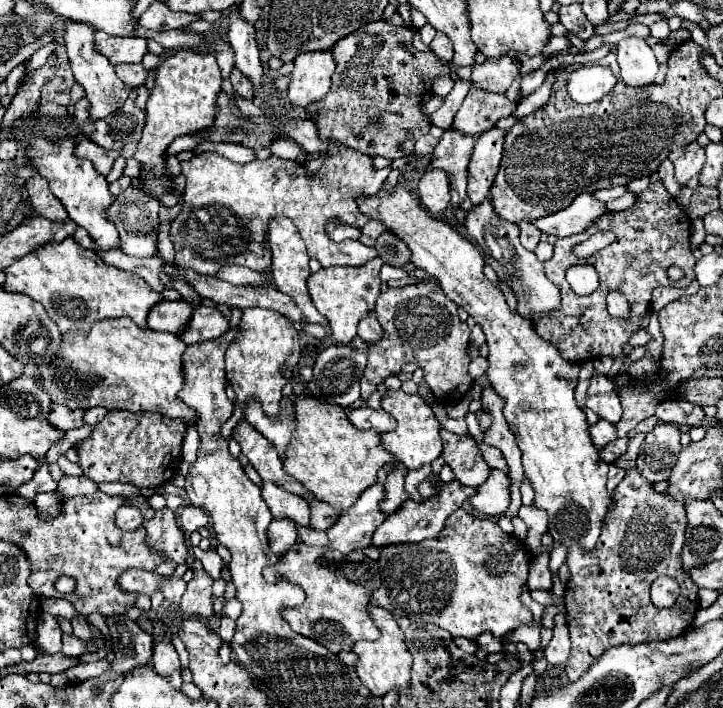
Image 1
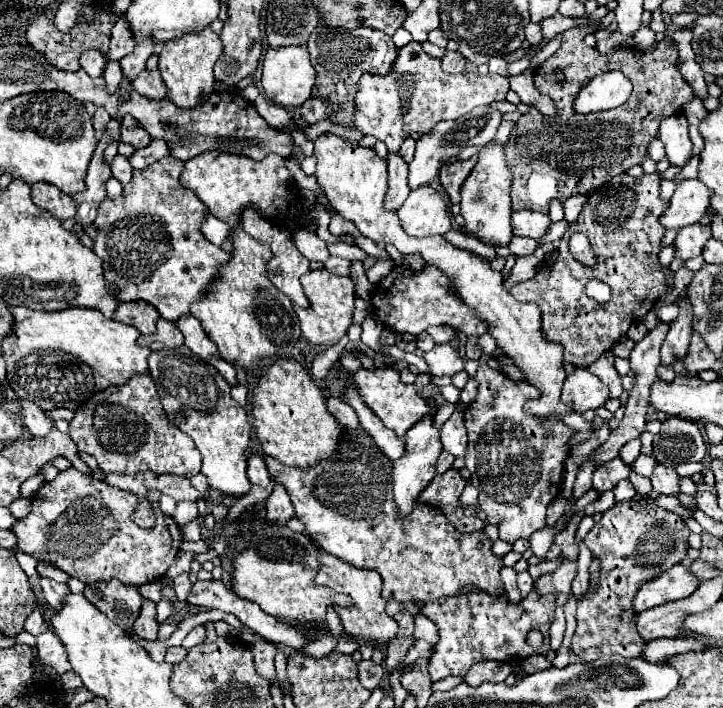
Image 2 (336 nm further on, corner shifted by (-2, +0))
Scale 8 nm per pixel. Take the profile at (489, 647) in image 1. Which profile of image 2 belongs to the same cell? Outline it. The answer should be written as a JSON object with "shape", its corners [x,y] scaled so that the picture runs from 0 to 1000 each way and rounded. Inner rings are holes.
{"shape":[[[656,835],[647,840],[628,840],[611,843],[584,855],[584,869],[589,869],[603,886],[609,905],[600,911],[595,928],[595,956],[598,962],[617,959],[620,953],[645,953],[647,945],[661,934],[722,934],[730,925],[741,922],[730,908],[728,900],[733,891],[744,888],[755,900],[755,922],[758,917],[758,888],[766,877],[769,863],[769,840],[747,840],[736,835],[719,852],[694,849],[686,840]],[[755,877],[755,880],[752,880]]]}

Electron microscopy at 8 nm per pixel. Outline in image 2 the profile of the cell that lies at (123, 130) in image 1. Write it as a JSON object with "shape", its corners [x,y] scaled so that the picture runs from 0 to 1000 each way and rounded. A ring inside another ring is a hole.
{"shape":[[[174,162],[169,168],[169,199],[185,205],[188,210],[199,210],[210,199],[210,194],[183,162]]]}

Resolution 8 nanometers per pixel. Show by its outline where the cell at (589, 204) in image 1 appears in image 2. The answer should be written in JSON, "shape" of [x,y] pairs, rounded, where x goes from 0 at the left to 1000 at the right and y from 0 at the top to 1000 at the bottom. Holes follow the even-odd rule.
{"shape":[[[716,298],[708,301],[708,332],[733,335],[747,340],[761,318],[761,306],[741,298]]]}

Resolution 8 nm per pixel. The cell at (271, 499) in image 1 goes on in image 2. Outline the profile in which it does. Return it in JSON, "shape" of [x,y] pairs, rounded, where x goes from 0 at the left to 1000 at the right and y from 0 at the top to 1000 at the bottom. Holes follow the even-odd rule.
{"shape":[[[357,637],[343,643],[343,677],[346,677],[346,682],[360,685],[360,688],[368,688],[373,682],[373,668],[368,662],[365,643]]]}

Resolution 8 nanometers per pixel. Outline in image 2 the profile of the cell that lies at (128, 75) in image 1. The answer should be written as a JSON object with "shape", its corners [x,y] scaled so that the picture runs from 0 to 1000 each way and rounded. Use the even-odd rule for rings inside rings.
{"shape":[[[202,100],[196,106],[191,106],[191,112],[185,112],[183,117],[185,129],[191,129],[194,134],[199,134],[202,140],[230,140],[232,137],[232,129],[230,129],[230,120],[221,109],[221,100]]]}

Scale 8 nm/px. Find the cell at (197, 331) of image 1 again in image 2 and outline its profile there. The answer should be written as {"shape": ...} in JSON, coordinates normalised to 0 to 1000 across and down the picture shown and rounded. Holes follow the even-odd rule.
{"shape":[[[219,451],[216,456],[216,468],[210,473],[194,473],[188,482],[194,490],[205,490],[210,496],[227,493],[227,490],[246,490],[254,484],[252,470],[246,468],[246,462],[241,462],[238,453],[230,451]]]}

